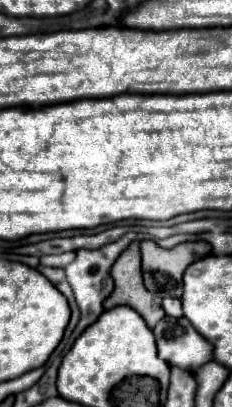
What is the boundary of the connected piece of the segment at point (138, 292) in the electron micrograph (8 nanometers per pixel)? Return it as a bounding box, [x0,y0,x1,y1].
[105,242,163,328]

